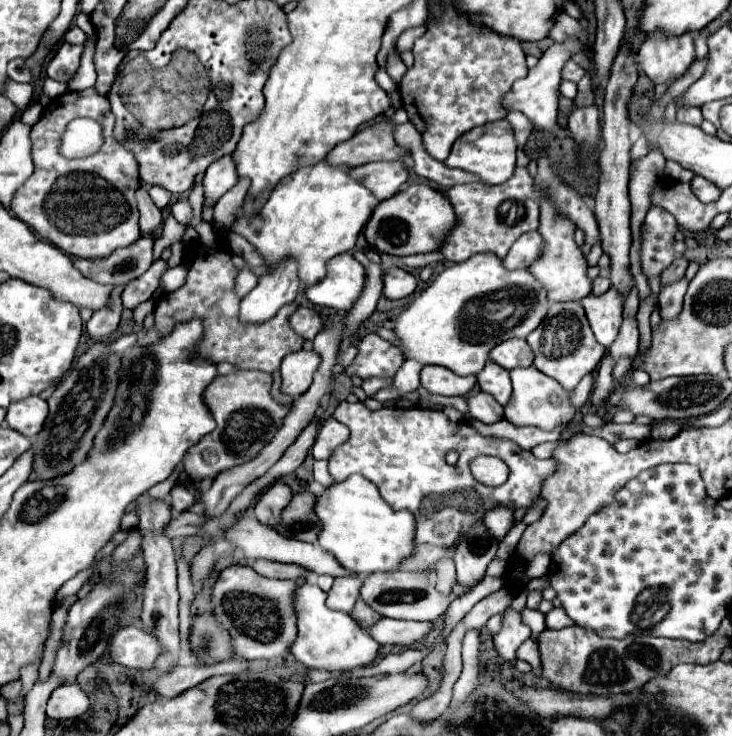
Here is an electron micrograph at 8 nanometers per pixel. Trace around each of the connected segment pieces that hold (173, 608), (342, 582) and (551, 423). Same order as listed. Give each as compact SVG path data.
M141 494L137 498L135 512L139 516L139 530L143 532L143 558L147 564L147 586L145 586L145 600L143 600L143 630L159 638L159 642L165 648L165 654L157 660L157 666L153 670L143 670L143 680L149 690L153 690L153 682L157 676L167 674L173 666L177 666L179 656L179 592L177 592L177 566L175 566L175 552L171 546L171 540L163 536L163 526L171 520L171 506L165 500L151 498L149 494Z
M347 574L343 578L335 578L333 588L327 596L327 606L333 610L351 612L355 606L355 598L359 598L359 588L363 586L363 576Z
M515 368L511 370L513 394L505 406L505 420L513 426L535 426L541 430L555 430L571 422L575 414L575 406L571 404L571 392L563 390L553 378L545 376L537 368Z

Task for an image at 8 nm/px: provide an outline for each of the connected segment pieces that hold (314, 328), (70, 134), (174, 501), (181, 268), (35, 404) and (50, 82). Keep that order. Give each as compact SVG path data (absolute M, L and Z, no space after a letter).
M297 308L289 322L291 328L307 340L313 340L323 330L323 316L313 308Z
M75 118L61 140L61 154L67 158L83 158L95 154L103 144L101 126L89 118Z
M183 484L173 486L173 490L171 490L171 506L173 506L175 512L185 512L193 502L195 502L195 496Z
M181 262L179 266L167 270L161 278L163 286L165 286L165 292L171 292L171 290L177 290L183 282L185 282L185 276L187 276L187 262Z
M31 396L31 398L11 402L11 406L7 408L7 418L5 420L13 430L31 438L31 436L39 434L47 414L49 414L47 412L47 402L41 400L39 396Z
M46 78L43 85L43 91L53 99L54 97L60 96L66 92L67 87L61 82L55 81L51 78Z

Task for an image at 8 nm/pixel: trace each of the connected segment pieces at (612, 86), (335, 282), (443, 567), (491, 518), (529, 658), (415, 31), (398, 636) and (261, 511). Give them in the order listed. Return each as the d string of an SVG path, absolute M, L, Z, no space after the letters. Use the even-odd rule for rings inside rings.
M621 46L613 68L611 78L605 88L605 122L603 122L603 150L599 154L599 190L595 194L595 218L601 232L603 252L611 258L611 286L619 290L621 298L627 300L633 276L629 272L629 248L631 248L631 202L627 194L627 182L629 182L629 164L631 164L631 142L629 142L629 118L627 118L627 100L631 96L631 88L637 82L637 66L635 58L629 50Z
M343 252L327 262L327 274L313 286L305 288L305 296L315 306L349 310L363 290L365 270L351 252Z
M441 560L435 568L437 572L437 586L441 594L451 594L451 586L455 584L455 564L453 560Z
M495 508L491 512L487 512L487 516L483 518L489 534L495 538L495 540L503 540L505 534L509 532L509 528L513 526L513 512L511 510L505 510L505 508Z
M531 638L526 640L517 651L517 659L527 661L535 671L536 676L541 675L541 660L537 643Z
M417 26L417 28L411 28L411 30L403 32L403 34L399 36L399 40L397 40L397 52L399 52L399 56L401 56L405 50L411 50L411 48L413 48L413 42L415 42L417 38L421 38L421 36L425 34L425 30L427 30L427 26Z
M381 618L371 626L361 626L365 632L371 634L379 644L403 644L409 646L421 640L429 630L431 622L407 622L407 620L393 620Z
M283 480L275 482L275 486L269 486L267 490L263 490L263 494L259 494L259 498L255 500L255 506L253 506L255 518L261 524L275 526L279 522L281 510L287 506L291 496L293 496L291 488Z

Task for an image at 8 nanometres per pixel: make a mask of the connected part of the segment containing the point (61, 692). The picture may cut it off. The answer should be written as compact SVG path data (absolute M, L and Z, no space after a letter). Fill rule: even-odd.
M63 684L53 690L47 702L47 718L53 720L71 720L79 718L91 706L89 696L81 690L79 684Z

